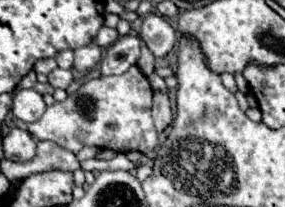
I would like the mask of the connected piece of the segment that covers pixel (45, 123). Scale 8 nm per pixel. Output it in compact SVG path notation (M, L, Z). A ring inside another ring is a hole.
M134 65L122 75L98 77L84 83L76 93L68 95L66 101L54 103L38 121L28 123L28 133L38 141L54 141L72 153L78 153L88 145L120 153L140 151L146 155L158 145L158 133L154 129L150 109L152 87L144 73Z

